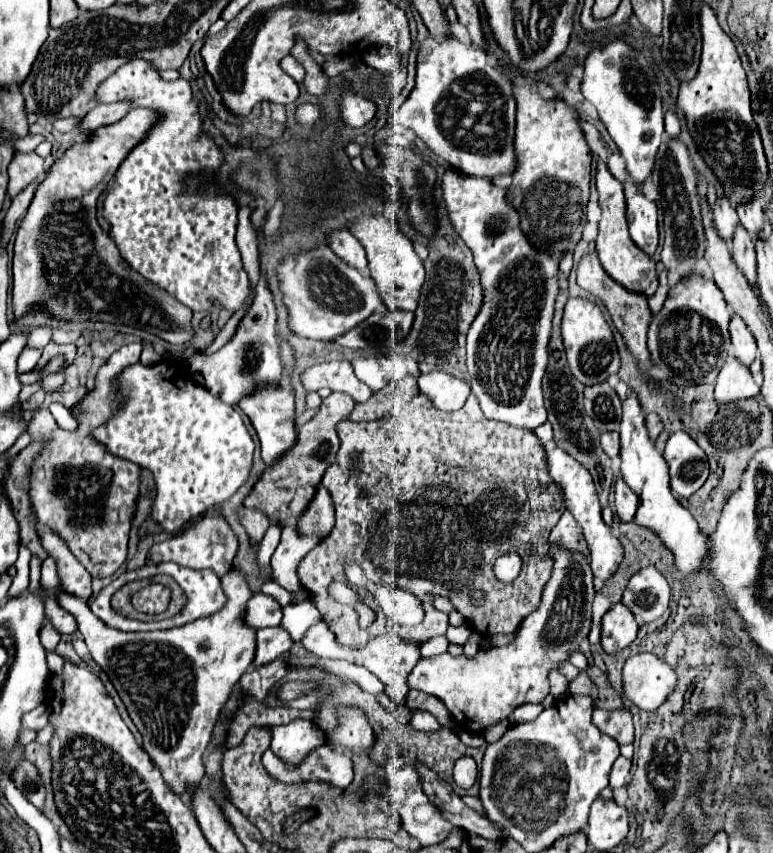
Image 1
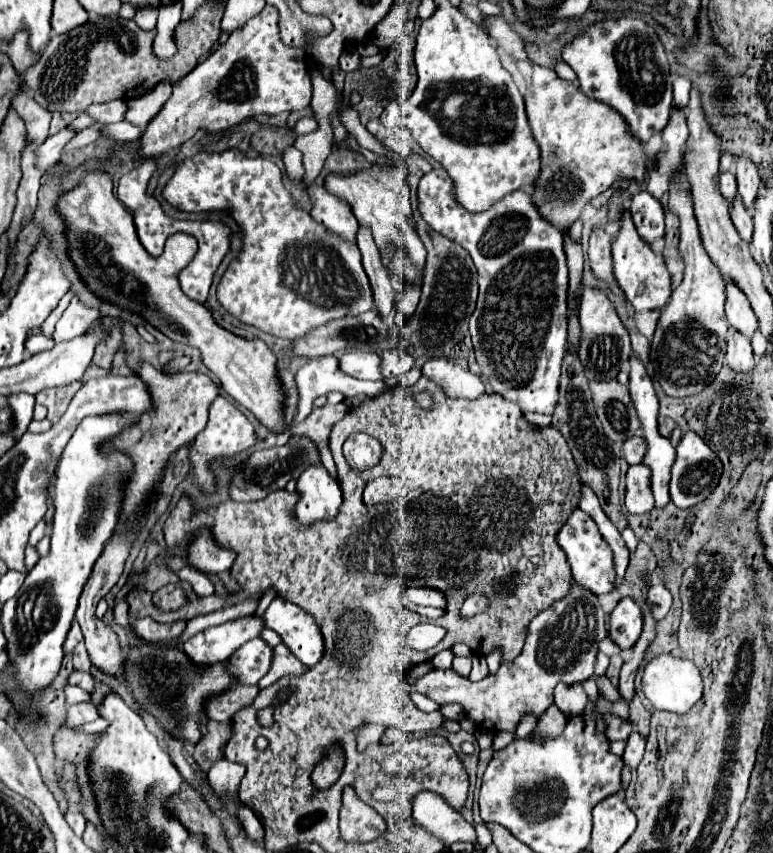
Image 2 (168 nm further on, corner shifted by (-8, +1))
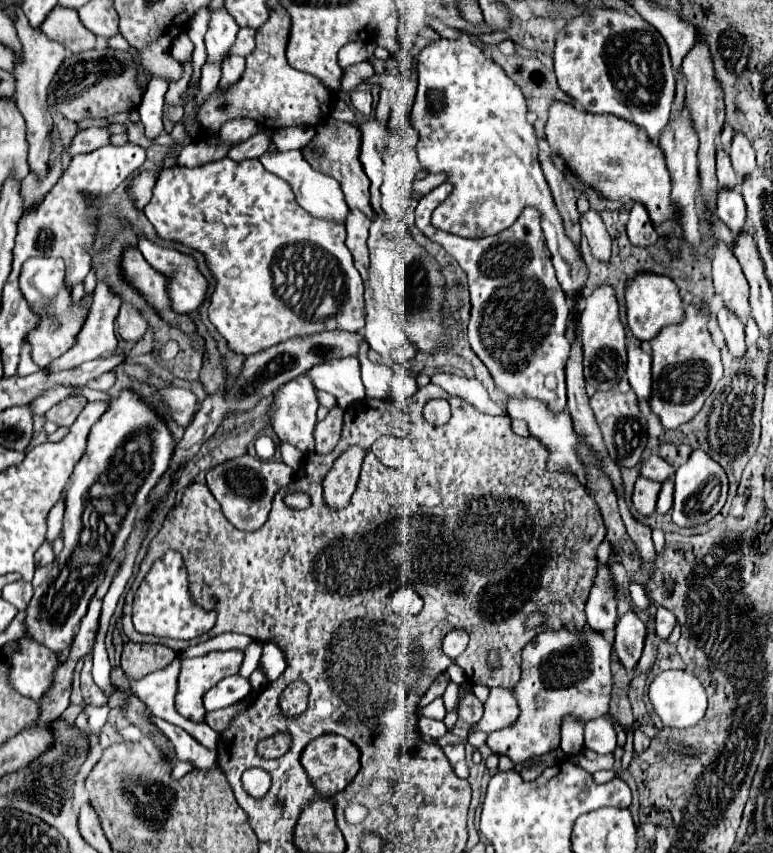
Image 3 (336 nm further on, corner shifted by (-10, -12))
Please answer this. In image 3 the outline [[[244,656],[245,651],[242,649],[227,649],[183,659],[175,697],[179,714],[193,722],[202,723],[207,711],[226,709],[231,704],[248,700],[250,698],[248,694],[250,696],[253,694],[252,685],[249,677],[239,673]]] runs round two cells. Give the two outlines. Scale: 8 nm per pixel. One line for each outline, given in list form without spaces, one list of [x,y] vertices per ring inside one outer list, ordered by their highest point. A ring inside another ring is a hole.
[[[227,649],[183,659],[175,697],[175,705],[179,714],[185,716],[188,720],[193,720],[193,722],[202,723],[207,712],[203,704],[203,697],[206,695],[206,691],[218,684],[220,680],[227,678],[227,676],[239,673],[244,656],[245,651],[242,649]]]
[[[237,673],[227,676],[210,690],[207,690],[203,697],[203,704],[207,711],[219,710],[219,708],[226,709],[231,704],[248,700],[250,698],[248,694],[250,696],[253,694],[249,677]]]

